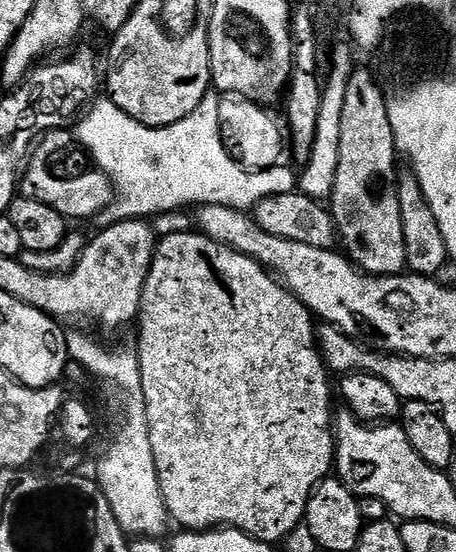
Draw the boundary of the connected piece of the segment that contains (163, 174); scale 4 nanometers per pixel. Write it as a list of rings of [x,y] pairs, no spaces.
[[[209,91],[188,117],[162,127],[141,124],[125,115],[110,99],[96,100],[78,118],[79,144],[111,180],[117,194],[117,199],[98,214],[100,226],[114,225],[124,219],[151,219],[187,207],[183,205],[227,205],[249,211],[269,197],[296,192],[296,171],[282,169],[279,163],[271,169],[249,170],[227,153],[218,127],[220,98],[218,92]]]

